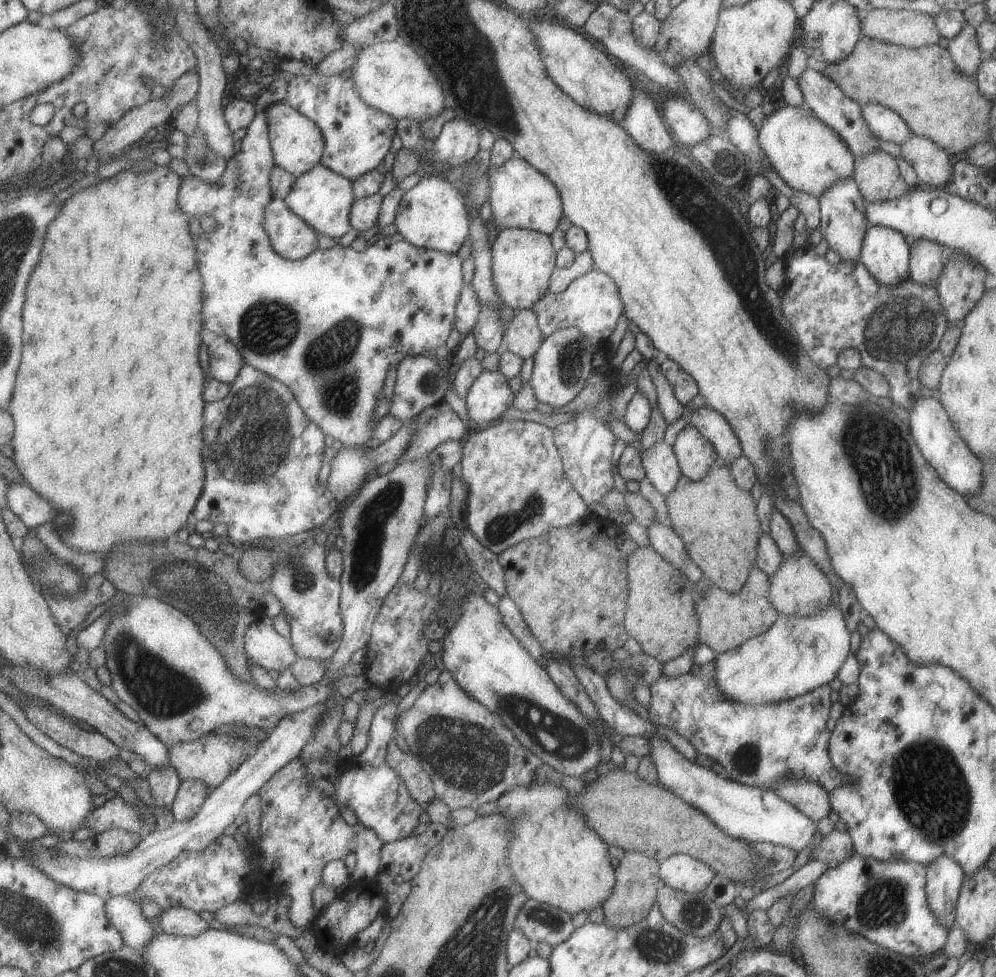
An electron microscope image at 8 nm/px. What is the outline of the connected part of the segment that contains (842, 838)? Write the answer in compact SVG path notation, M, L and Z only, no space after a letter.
M833 829L825 836L821 836L813 858L815 861L823 861L826 863L839 862L849 860L855 854L855 848L851 836L847 832L840 832Z

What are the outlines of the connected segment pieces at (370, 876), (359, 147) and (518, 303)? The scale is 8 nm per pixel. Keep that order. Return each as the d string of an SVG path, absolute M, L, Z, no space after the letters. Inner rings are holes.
M301 758L292 760L287 766L276 772L273 778L270 778L269 782L258 792L261 798L262 817L258 836L255 838L250 838L248 834L245 836L248 844L244 844L244 846L249 847L249 850L243 850L241 844L231 836L219 836L217 842L209 844L203 852L185 851L173 862L155 870L142 881L133 897L138 900L147 898L154 901L161 910L167 911L174 907L182 907L201 914L218 912L229 904L247 899L254 890L274 899L288 896L291 899L289 918L292 925L310 931L319 916L313 908L313 890L319 884L323 884L325 867L331 861L345 860L351 852L356 852L359 867L357 879L360 881L377 880L381 872L381 852L383 852L385 844L375 829L367 828L367 826L363 826L363 823L352 819L343 812L333 798L323 794L313 784L315 779L317 777L309 774L309 768Z
M333 74L323 76L294 75L289 83L287 100L293 108L314 120L326 137L326 151L322 164L352 181L375 169L382 169L383 160L393 148L393 138L398 134L398 119L363 100L357 92L353 76Z
M503 229L492 245L493 277L500 302L513 311L533 309L548 293L558 268L551 236L530 229Z

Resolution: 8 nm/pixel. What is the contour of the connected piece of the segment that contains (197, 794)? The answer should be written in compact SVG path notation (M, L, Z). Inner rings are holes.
M186 780L181 784L181 788L177 793L177 798L171 806L172 814L175 820L187 820L193 818L199 808L205 804L205 800L209 798L210 790L205 782L201 780Z

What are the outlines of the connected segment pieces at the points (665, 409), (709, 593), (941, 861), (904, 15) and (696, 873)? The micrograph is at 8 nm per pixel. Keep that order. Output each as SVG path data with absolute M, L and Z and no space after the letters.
M653 358L646 362L646 369L649 372L649 376L657 393L658 409L661 411L666 424L671 424L680 417L683 411L682 404L677 402L671 388L668 386L667 380L658 370L657 362L655 362Z
M755 566L749 571L747 582L739 592L729 594L715 584L701 578L693 588L693 604L698 618L698 642L709 646L714 654L721 654L739 646L745 640L767 632L777 618L776 610L768 602L768 576Z
M939 856L926 865L925 893L935 920L951 930L955 926L955 905L963 882L963 871L949 856Z
M874 10L860 21L860 35L904 48L937 43L940 34L934 16L912 11Z
M675 853L658 862L658 876L671 889L704 893L716 875L701 860L685 853Z

